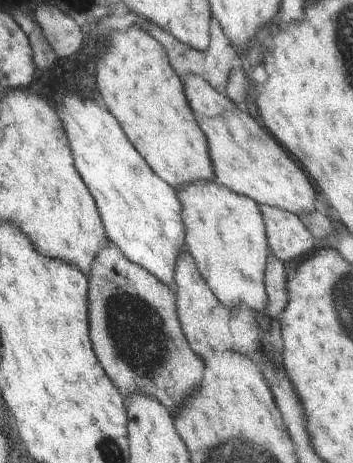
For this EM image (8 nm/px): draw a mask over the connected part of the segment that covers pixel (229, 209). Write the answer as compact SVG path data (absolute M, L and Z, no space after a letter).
M214 179L187 184L177 193L183 205L186 225L185 249L194 257L218 300L229 309L245 305L255 312L266 313L269 299L265 273L271 251L261 205L253 198L227 189Z

